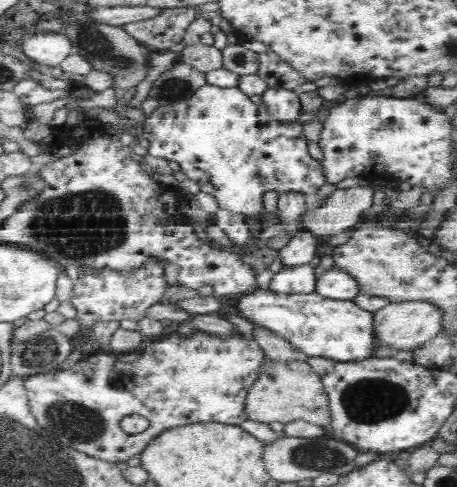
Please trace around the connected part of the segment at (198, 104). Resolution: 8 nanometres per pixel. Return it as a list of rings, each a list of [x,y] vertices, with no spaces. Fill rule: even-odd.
[[[205,81],[188,98],[171,105],[158,105],[150,116],[146,116],[142,129],[144,138],[150,142],[148,154],[176,160],[190,178],[200,180],[200,190],[218,199],[220,208],[242,212],[250,219],[250,224],[263,210],[262,195],[266,191],[314,194],[323,184],[328,184],[322,161],[312,158],[308,151],[302,123],[276,122],[263,102],[252,102],[252,98],[238,87],[223,87]]]

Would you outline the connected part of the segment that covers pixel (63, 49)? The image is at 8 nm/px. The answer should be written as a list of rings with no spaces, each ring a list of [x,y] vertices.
[[[34,31],[23,38],[23,52],[34,63],[58,66],[74,51],[70,39],[61,32]]]

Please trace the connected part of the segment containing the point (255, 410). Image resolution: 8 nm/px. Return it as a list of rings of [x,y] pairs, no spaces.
[[[304,361],[288,362],[288,364],[268,362],[260,380],[248,392],[246,413],[248,413],[248,418],[262,422],[262,424],[304,420],[318,426],[328,427],[330,422],[329,398],[322,377]]]

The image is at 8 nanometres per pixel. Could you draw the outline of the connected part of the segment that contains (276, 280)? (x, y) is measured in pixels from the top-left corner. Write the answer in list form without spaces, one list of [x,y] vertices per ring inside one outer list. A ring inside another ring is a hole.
[[[310,263],[284,265],[270,280],[269,289],[277,293],[309,293],[315,291],[315,269]]]

